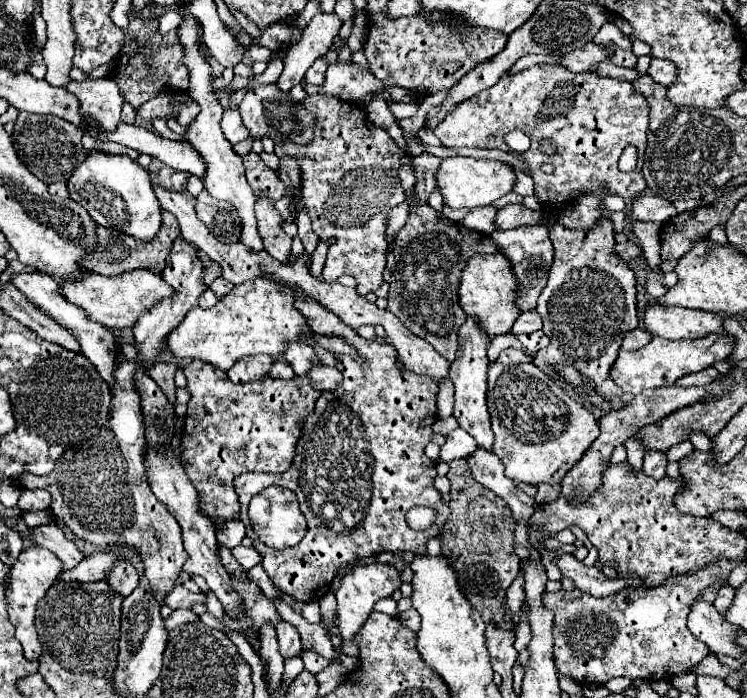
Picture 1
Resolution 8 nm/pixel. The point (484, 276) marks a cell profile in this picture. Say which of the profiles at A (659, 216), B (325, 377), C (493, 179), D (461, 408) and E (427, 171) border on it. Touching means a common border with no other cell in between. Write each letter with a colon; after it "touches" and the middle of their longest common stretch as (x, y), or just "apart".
A: apart
B: apart
C: apart
D: touches (479, 326)
E: apart

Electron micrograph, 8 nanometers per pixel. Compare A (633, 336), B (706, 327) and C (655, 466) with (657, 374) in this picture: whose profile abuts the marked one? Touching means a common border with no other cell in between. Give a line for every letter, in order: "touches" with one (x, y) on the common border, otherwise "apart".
A: touches (639, 348)
B: touches (689, 338)
C: apart

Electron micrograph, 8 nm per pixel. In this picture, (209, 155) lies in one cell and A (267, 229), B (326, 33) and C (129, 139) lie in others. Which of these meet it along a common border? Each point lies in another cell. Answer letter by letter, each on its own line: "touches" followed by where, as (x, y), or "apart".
A: touches (256, 222)
B: apart
C: touches (199, 155)

